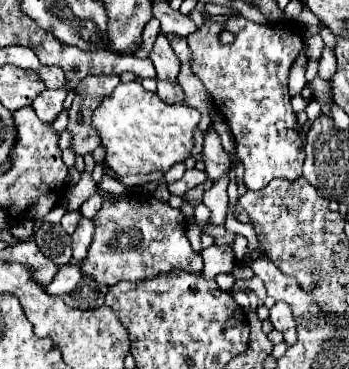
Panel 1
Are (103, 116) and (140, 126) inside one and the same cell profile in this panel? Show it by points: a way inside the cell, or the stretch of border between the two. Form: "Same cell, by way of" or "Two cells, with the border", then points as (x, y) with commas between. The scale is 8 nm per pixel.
Same cell, by way of (126, 118)

